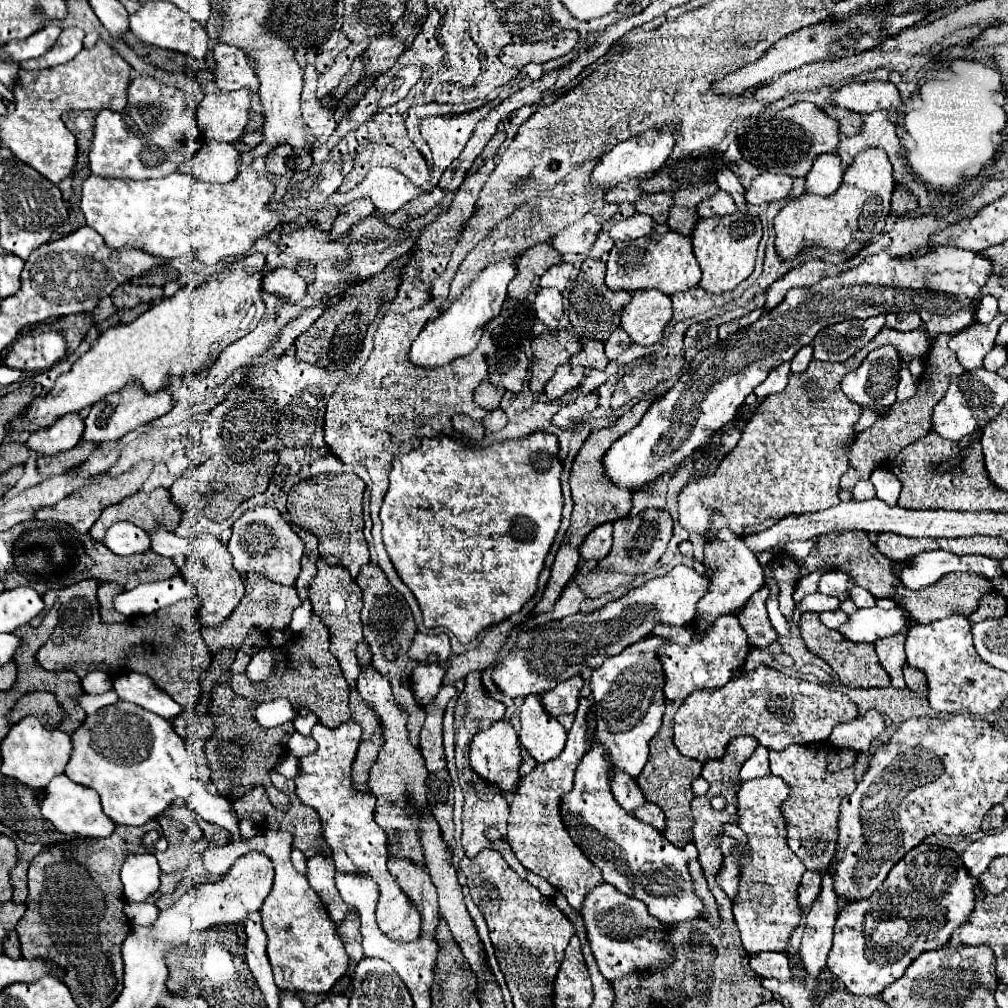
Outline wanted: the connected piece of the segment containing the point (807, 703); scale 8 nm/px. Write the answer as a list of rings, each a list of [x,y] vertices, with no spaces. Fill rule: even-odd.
[[[758,667],[728,681],[726,687],[696,691],[686,697],[676,711],[674,745],[682,755],[708,763],[722,759],[728,743],[740,735],[752,735],[766,749],[782,751],[792,743],[828,741],[836,725],[856,717],[858,705],[848,695],[798,677],[786,677],[768,667]]]

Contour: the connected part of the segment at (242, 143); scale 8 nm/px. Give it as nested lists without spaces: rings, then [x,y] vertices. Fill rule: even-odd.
[[[252,113],[250,123],[248,123],[248,127],[246,127],[244,131],[246,131],[246,133],[234,143],[234,147],[236,147],[240,153],[248,153],[248,151],[252,151],[254,147],[258,147],[258,145],[264,141],[262,123],[254,117],[254,113]]]

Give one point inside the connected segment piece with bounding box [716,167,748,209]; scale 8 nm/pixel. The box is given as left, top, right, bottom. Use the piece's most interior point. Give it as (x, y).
(726, 180)

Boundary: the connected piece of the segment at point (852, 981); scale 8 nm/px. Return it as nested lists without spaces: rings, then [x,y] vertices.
[[[926,843],[914,847],[900,859],[886,881],[878,891],[872,893],[870,899],[862,899],[860,903],[848,903],[844,911],[838,913],[836,929],[834,929],[834,945],[828,955],[828,969],[846,985],[852,995],[880,995],[886,985],[900,979],[906,967],[924,951],[936,951],[948,945],[950,931],[958,927],[974,907],[974,887],[976,879],[964,871],[960,857],[952,851],[942,851],[938,847],[928,847]]]

